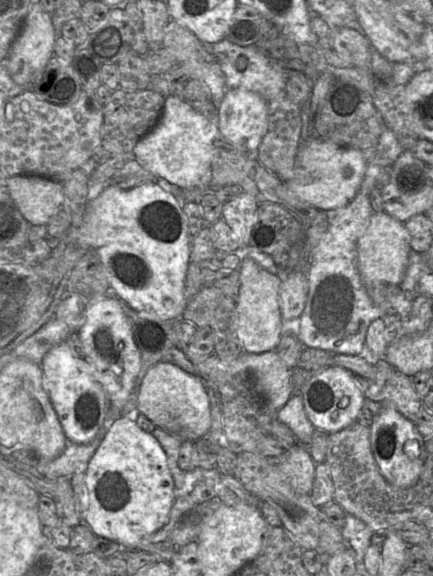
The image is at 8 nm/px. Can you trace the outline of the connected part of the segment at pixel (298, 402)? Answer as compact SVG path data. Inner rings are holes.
M292 394L288 402L277 410L276 418L293 432L298 444L308 446L315 427L306 415L300 395Z

